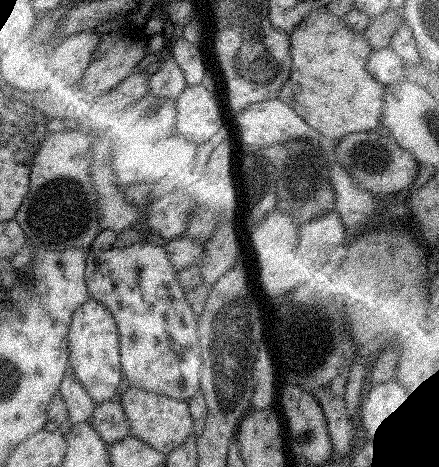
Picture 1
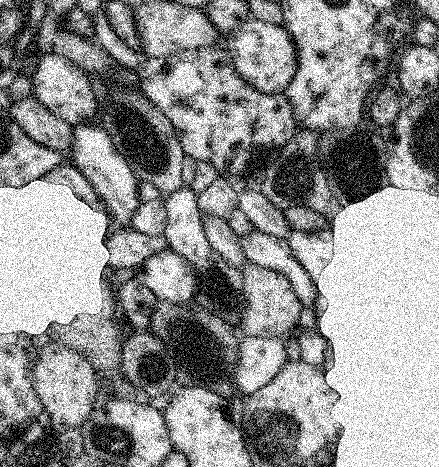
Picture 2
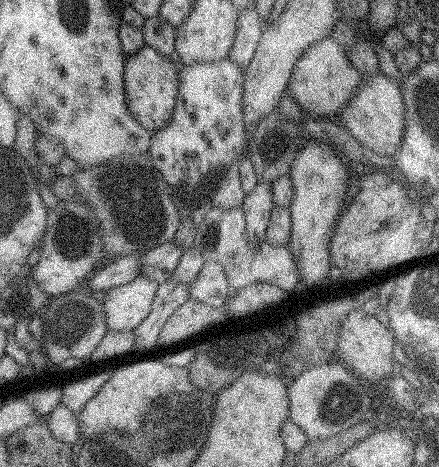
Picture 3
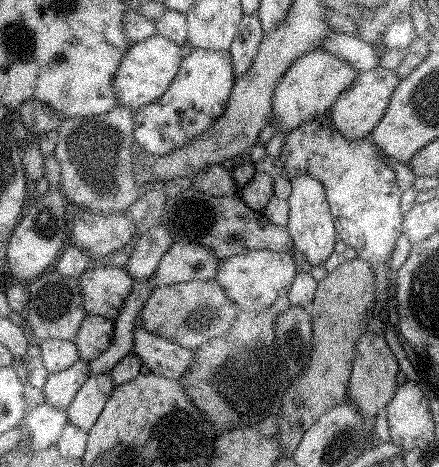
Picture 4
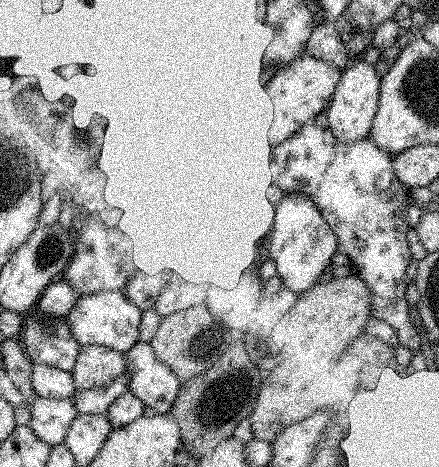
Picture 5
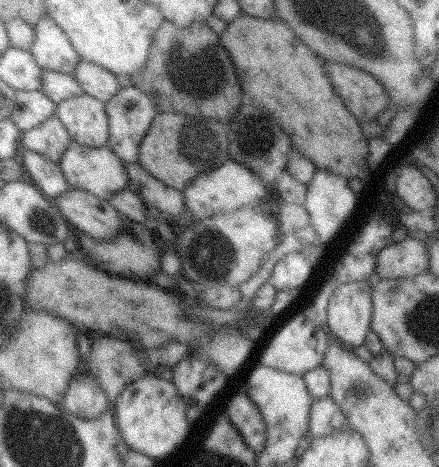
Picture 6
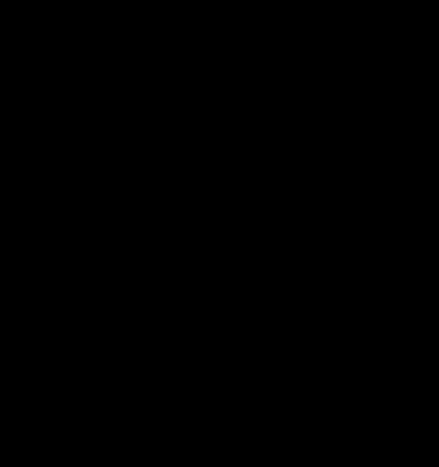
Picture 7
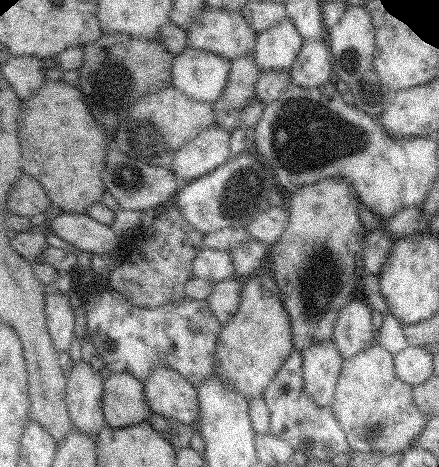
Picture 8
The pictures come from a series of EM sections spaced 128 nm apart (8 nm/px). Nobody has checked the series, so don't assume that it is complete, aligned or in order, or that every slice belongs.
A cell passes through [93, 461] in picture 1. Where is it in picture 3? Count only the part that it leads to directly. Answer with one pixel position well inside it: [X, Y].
[148, 3]

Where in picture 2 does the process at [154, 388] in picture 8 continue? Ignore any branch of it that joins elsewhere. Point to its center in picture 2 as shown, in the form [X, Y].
[41, 126]

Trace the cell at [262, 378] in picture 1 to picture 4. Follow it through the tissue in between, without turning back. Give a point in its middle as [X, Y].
[312, 228]

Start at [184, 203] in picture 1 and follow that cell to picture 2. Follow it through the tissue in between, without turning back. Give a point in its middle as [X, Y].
[263, 216]

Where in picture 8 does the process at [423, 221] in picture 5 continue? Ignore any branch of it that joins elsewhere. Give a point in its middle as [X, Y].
[59, 313]

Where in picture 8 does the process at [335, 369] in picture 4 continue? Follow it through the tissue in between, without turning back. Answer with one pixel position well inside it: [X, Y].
[63, 140]

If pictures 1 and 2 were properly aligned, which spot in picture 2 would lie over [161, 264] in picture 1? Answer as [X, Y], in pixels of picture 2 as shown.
[222, 163]

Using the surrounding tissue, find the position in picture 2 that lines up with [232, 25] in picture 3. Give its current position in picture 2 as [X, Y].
[151, 31]

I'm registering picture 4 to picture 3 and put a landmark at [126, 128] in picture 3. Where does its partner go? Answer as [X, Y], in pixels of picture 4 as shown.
[113, 97]

